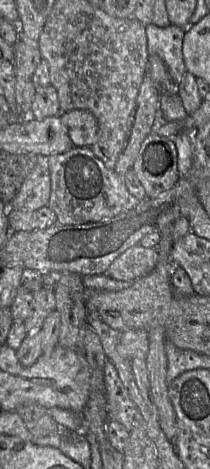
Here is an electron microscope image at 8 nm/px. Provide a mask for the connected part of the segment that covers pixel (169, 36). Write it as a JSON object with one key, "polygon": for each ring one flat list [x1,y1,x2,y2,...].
{"polygon":[[149,24,145,26,145,31,148,54,159,56,174,82,179,84,187,72,182,52,185,28,173,24,166,27]]}

